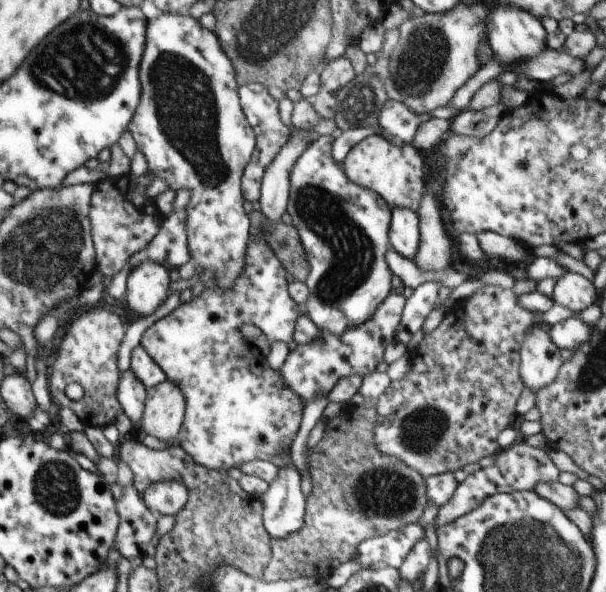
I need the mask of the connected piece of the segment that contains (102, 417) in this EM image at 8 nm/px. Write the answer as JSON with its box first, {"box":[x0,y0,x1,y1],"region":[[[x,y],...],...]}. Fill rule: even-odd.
{"box":[47,307,125,428],"region":[[[93,307],[89,311],[79,312],[74,320],[67,324],[67,334],[63,338],[49,365],[47,380],[52,400],[60,407],[71,408],[87,428],[103,428],[115,424],[120,415],[125,414],[120,402],[117,402],[117,382],[122,378],[117,370],[117,350],[123,340],[123,322],[117,314]],[[77,382],[83,387],[83,398],[73,401],[65,394],[67,384]]]}

